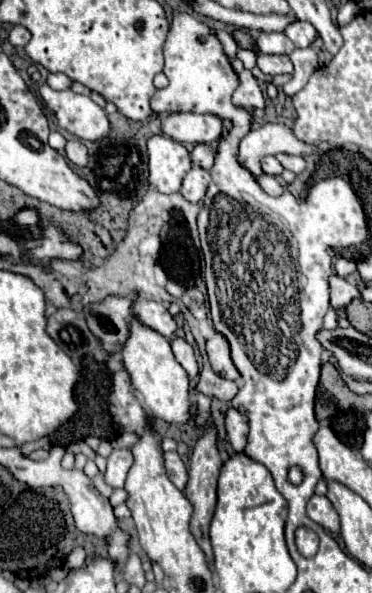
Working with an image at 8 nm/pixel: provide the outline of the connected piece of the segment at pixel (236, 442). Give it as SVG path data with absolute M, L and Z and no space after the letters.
M230 408L226 414L226 432L232 448L242 452L248 440L248 418L244 418L244 414L240 414L236 408Z

